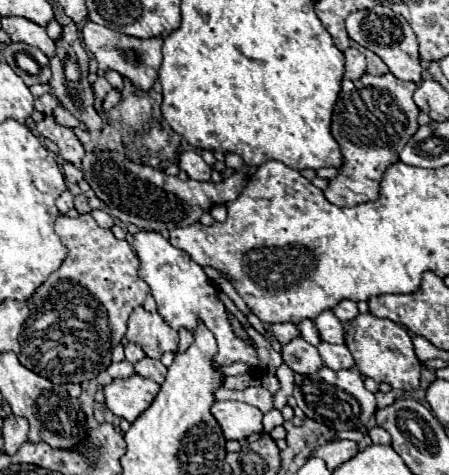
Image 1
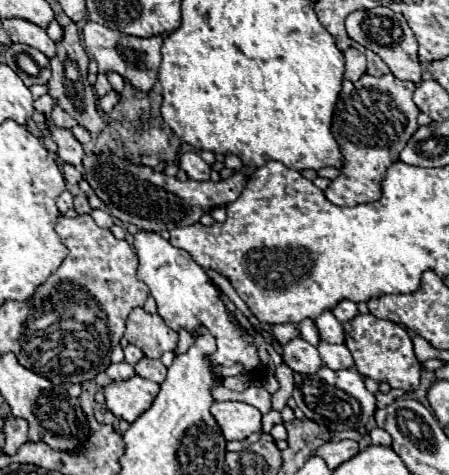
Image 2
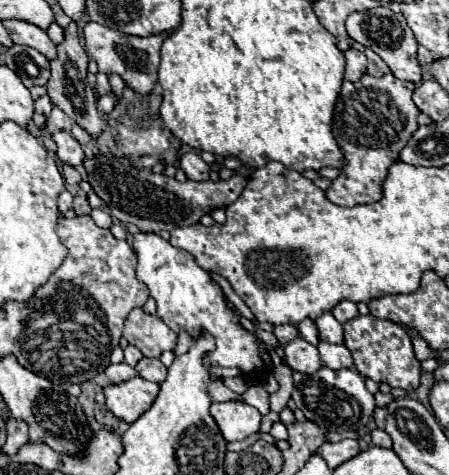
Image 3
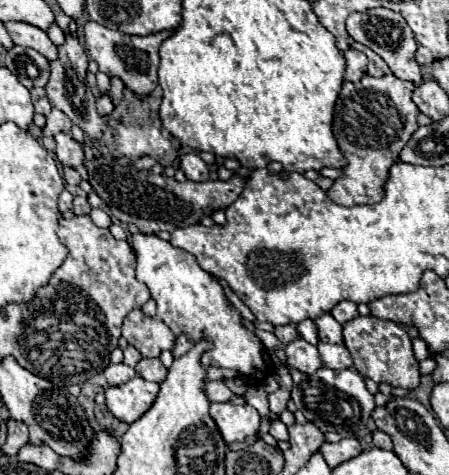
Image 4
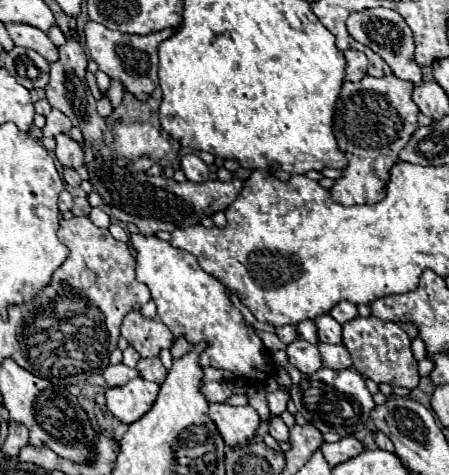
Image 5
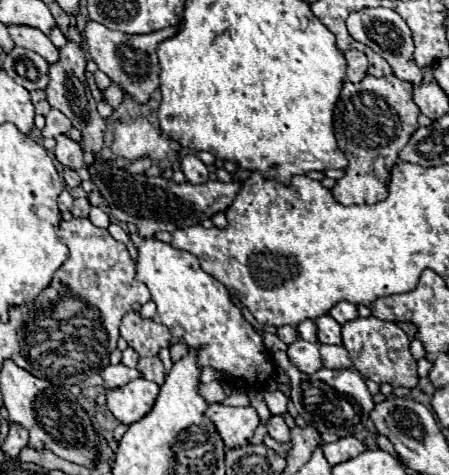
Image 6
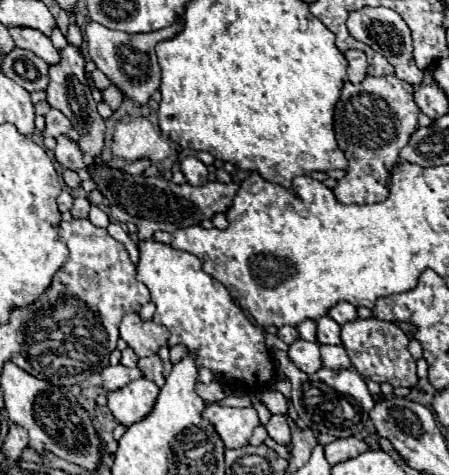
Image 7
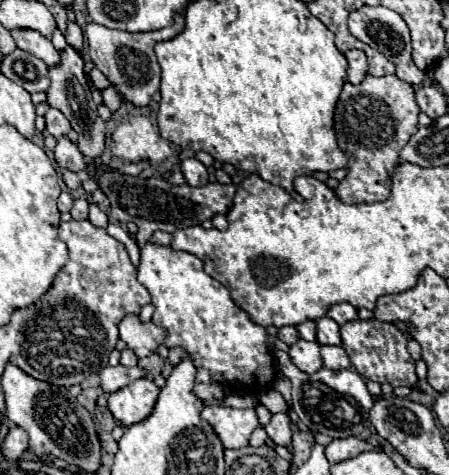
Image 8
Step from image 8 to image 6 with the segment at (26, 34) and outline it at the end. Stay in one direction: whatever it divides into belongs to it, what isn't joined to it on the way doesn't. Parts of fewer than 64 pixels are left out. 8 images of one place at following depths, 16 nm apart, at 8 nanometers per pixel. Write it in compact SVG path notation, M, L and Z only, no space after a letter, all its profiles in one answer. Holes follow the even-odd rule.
M12 24L12 26L8 26L8 32L10 32L10 36L12 36L12 40L14 40L16 46L34 50L36 54L40 54L50 64L58 60L58 48L38 28L24 26L24 24Z

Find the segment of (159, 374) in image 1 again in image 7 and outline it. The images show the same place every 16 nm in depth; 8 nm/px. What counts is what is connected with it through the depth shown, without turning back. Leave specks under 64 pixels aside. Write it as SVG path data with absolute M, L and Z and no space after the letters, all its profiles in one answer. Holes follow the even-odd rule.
M148 356L138 360L138 368L142 370L144 378L148 380L164 380L164 366L158 356Z

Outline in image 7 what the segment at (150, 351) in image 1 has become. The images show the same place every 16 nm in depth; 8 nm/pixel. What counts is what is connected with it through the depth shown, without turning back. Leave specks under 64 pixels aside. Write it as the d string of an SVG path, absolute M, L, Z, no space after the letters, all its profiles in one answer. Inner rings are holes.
M130 312L122 318L120 338L124 338L138 356L154 356L162 346L168 346L168 328Z

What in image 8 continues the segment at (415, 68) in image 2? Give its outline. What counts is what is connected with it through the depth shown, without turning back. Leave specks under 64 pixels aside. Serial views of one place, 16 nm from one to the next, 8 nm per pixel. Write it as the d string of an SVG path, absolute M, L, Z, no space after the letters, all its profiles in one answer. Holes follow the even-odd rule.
M364 6L364 8L350 14L348 30L354 38L358 38L360 42L372 46L380 54L384 54L396 66L396 76L400 80L404 80L412 86L420 86L424 82L424 72L420 68L416 68L416 64L412 60L410 30L408 30L408 26L406 26L406 22L402 20L400 14L396 14L394 10L384 8L384 6Z

